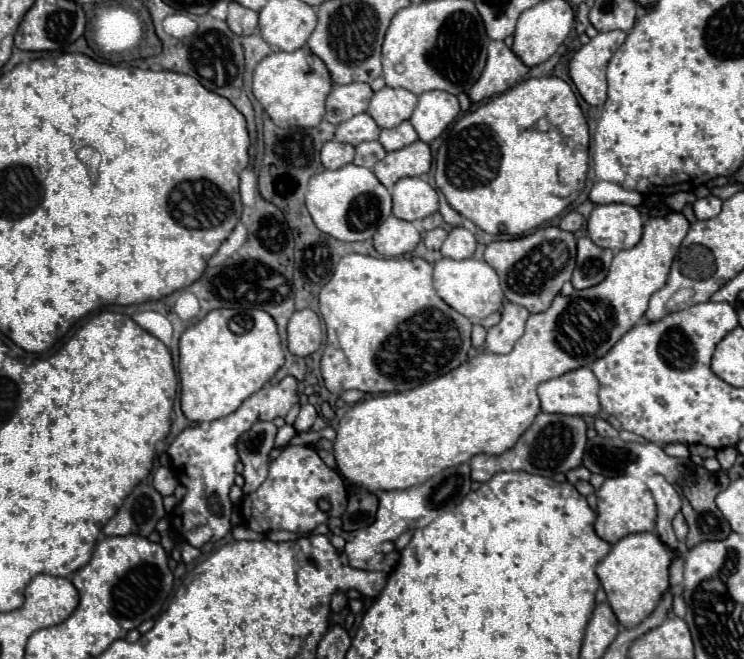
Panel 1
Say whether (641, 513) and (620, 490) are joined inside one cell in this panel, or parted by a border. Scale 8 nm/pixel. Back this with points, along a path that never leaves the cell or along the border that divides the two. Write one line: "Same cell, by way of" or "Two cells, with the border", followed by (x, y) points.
Same cell, by way of (631, 505)

